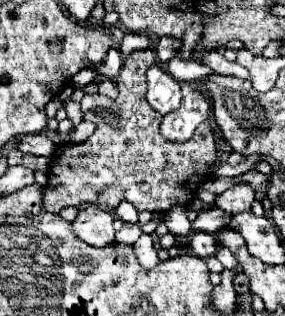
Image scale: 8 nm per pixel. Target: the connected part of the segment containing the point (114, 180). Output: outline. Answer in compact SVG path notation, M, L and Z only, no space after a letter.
M153 49L133 51L133 53L123 61L123 67L121 67L121 71L119 71L119 77L115 77L115 83L117 83L117 87L119 87L119 93L129 93L129 105L123 105L123 101L121 101L121 105L117 107L119 113L121 113L121 117L123 117L123 127L121 127L119 131L111 131L107 125L99 125L99 127L95 129L95 133L93 133L87 141L83 141L81 145L71 147L71 151L63 151L63 157L59 157L57 153L55 153L55 157L51 157L53 161L51 161L51 167L49 167L49 173L47 173L49 181L47 181L47 185L45 185L45 209L47 209L47 211L57 213L57 211L61 211L61 209L65 209L65 207L71 207L71 205L75 205L75 207L101 205L101 207L105 207L107 211L113 211L121 201L133 203L133 207L135 207L137 211L167 211L167 209L173 207L173 205L181 205L181 207L183 207L183 205L189 205L189 201L195 197L197 185L203 183L203 181L211 175L211 165L213 165L215 159L217 159L217 147L215 147L213 129L211 129L211 123L209 123L209 121L207 121L207 123L201 123L201 125L195 129L195 135L193 135L189 141L185 141L185 143L171 143L171 141L167 141L167 139L163 139L163 137L159 135L161 115L159 115L157 111L153 111L151 105L149 105L147 99L145 99L145 91L147 91L147 77L145 77L145 73L147 73L147 69L149 69L153 63L155 63L155 51L153 51Z

